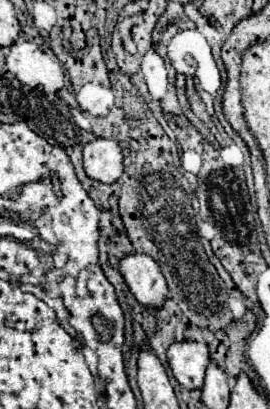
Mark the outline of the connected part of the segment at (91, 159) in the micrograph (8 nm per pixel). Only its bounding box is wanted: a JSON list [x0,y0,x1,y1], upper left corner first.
[83,139,123,183]

